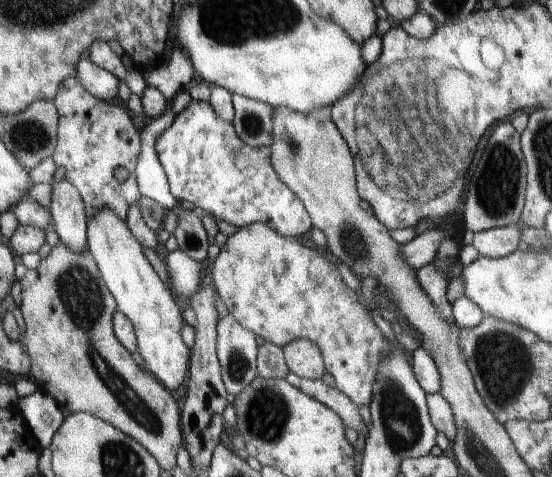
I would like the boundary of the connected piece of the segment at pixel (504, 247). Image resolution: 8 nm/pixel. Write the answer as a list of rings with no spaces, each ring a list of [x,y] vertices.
[[[518,226],[492,228],[473,235],[472,245],[480,256],[502,258],[518,250],[520,229]]]

